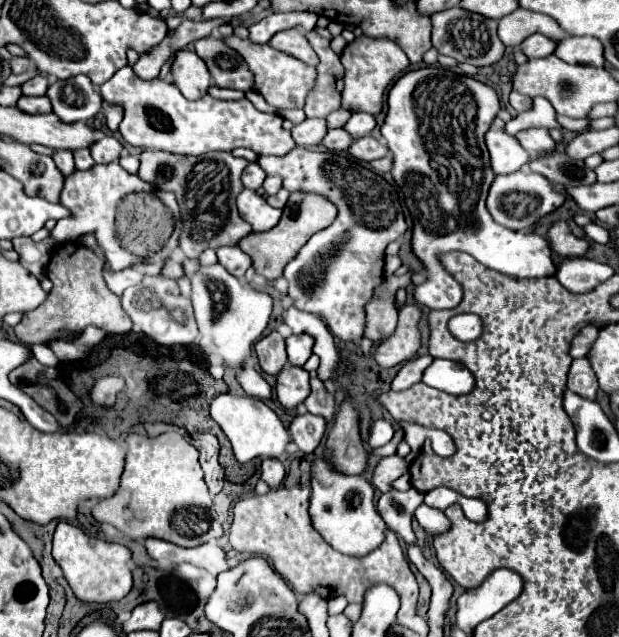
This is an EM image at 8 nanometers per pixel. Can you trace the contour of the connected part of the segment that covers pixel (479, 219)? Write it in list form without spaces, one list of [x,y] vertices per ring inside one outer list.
[[[425,67],[425,69],[405,73],[391,87],[387,97],[387,107],[389,109],[387,109],[385,123],[381,127],[381,135],[387,141],[387,149],[393,155],[393,169],[391,169],[393,181],[401,191],[401,195],[405,195],[403,203],[413,219],[411,249],[427,275],[427,281],[415,287],[413,291],[415,303],[427,309],[449,309],[461,301],[459,283],[449,273],[445,273],[437,261],[437,255],[447,251],[469,253],[481,265],[511,277],[529,279],[529,277],[547,275],[547,265],[549,265],[547,259],[551,259],[551,249],[547,241],[535,233],[517,233],[517,231],[505,229],[503,225],[497,225],[485,207],[489,185],[495,179],[495,173],[491,171],[491,165],[489,165],[487,147],[485,147],[485,133],[499,111],[499,97],[495,89],[479,83],[473,77],[453,75],[453,71],[449,69]]]

